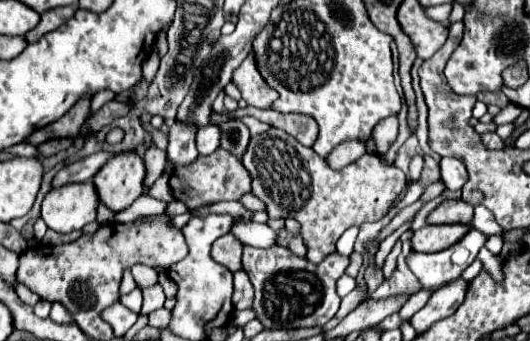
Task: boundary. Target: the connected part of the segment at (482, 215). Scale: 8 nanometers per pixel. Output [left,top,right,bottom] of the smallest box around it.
[471,204,503,234]

